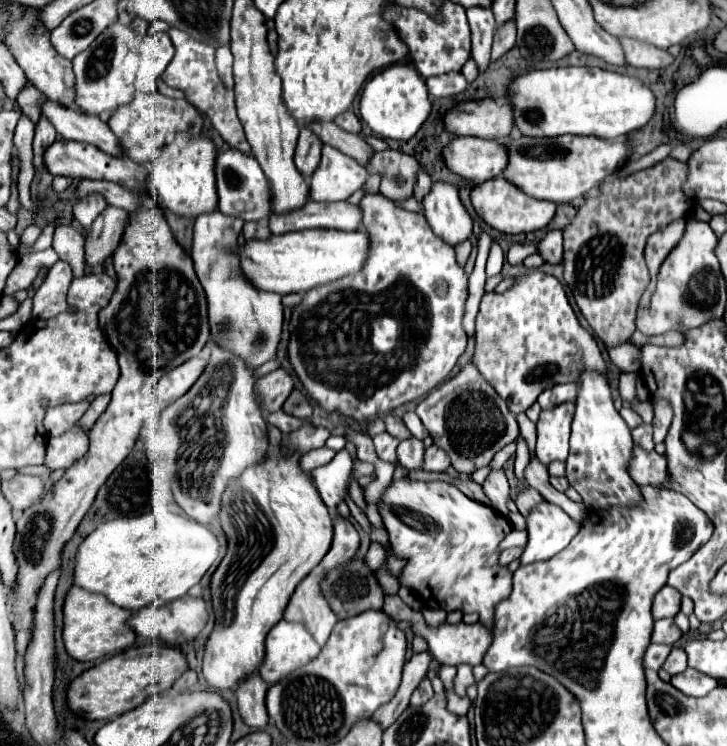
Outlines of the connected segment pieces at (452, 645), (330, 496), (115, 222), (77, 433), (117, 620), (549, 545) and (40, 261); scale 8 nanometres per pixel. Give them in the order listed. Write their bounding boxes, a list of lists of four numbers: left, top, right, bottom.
[[383,596,491,666],[311,450,353,510],[85,206,127,268],[43,428,89,472],[63,586,137,662],[519,502,579,566],[3,248,59,295]]

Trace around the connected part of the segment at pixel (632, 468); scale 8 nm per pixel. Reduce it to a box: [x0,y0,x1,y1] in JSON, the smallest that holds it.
[627,444,667,484]

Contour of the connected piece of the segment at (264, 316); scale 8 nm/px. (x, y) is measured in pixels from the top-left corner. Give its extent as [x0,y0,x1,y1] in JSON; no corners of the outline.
[191,210,284,368]

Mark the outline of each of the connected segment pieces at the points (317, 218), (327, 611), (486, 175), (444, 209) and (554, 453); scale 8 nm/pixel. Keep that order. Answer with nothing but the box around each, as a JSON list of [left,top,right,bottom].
[[271,202,363,234],[283,572,337,644],[443,138,507,184],[423,180,473,246],[537,402,573,466]]

